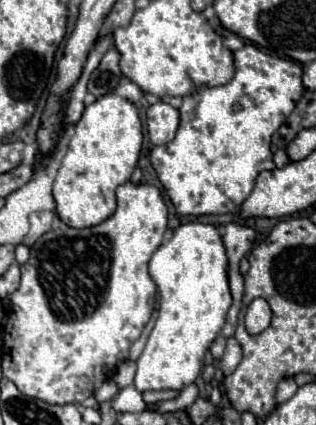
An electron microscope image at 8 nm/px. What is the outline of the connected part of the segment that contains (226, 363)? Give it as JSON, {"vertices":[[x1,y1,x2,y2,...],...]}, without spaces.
{"vertices":[[230,337,228,343,226,343,226,351,220,359,220,369,224,371,224,375,230,375,238,367,240,361,242,361,242,347,238,345,236,339]]}

